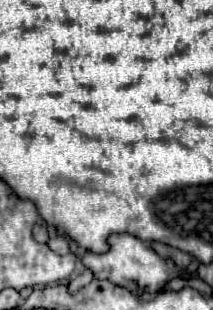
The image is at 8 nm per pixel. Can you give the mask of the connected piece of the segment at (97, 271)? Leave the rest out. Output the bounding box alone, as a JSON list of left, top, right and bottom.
[83,234,193,294]

